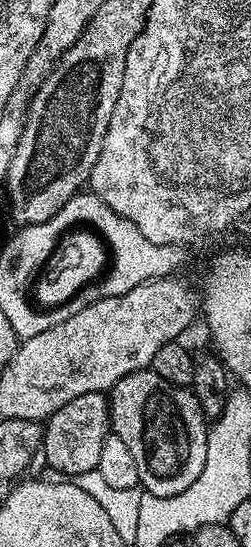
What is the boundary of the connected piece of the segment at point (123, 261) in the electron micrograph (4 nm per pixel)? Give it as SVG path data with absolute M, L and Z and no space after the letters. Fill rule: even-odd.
M78 192L74 198L67 200L63 208L59 208L61 213L61 226L53 226L52 220L47 220L49 226L41 230L45 238L37 242L37 246L21 246L21 254L29 250L29 254L45 254L51 256L51 252L57 247L57 239L65 233L66 230L72 230L81 224L92 224L92 226L101 226L105 234L109 234L109 242L113 242L113 250L117 250L117 268L114 275L104 285L97 286L96 289L81 292L81 298L77 298L77 307L79 309L87 308L93 302L98 302L101 298L110 298L111 296L123 296L131 292L139 284L149 282L152 278L168 278L178 273L181 264L185 260L186 251L180 246L156 246L135 228L135 224L128 222L126 218L121 218L99 196L92 192Z

